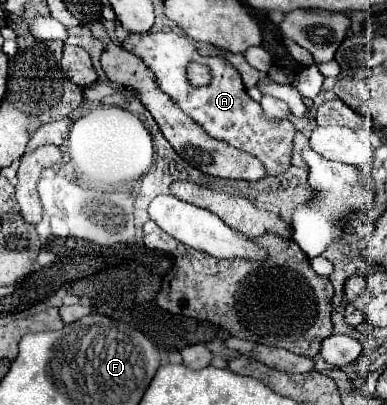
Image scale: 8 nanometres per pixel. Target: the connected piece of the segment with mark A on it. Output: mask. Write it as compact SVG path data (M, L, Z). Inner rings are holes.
M148 32L148 34L128 34L122 46L140 56L150 70L154 70L158 78L158 86L162 92L166 92L188 116L194 116L194 120L212 136L218 140L228 142L230 146L244 150L248 154L254 154L260 158L260 162L266 168L268 176L278 176L290 168L292 160L292 140L296 134L296 128L290 120L282 122L268 122L262 114L262 108L258 102L254 102L242 84L242 78L238 70L226 62L222 56L200 56L194 48L192 40L184 34L176 32ZM194 60L200 60L200 64L206 64L212 70L212 82L204 88L194 88L188 84L186 78L186 66Z

